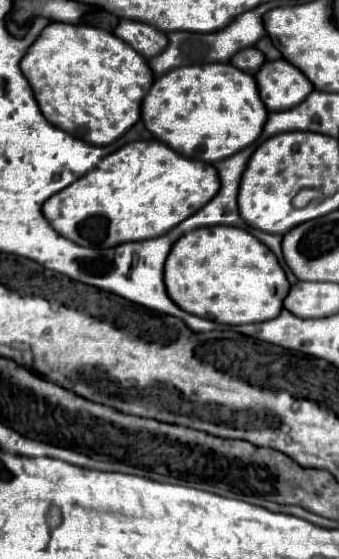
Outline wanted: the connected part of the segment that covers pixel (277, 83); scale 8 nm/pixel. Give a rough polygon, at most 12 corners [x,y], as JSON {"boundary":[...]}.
{"boundary":[[287,60],[265,62],[255,74],[269,112],[289,110],[313,90]]}

